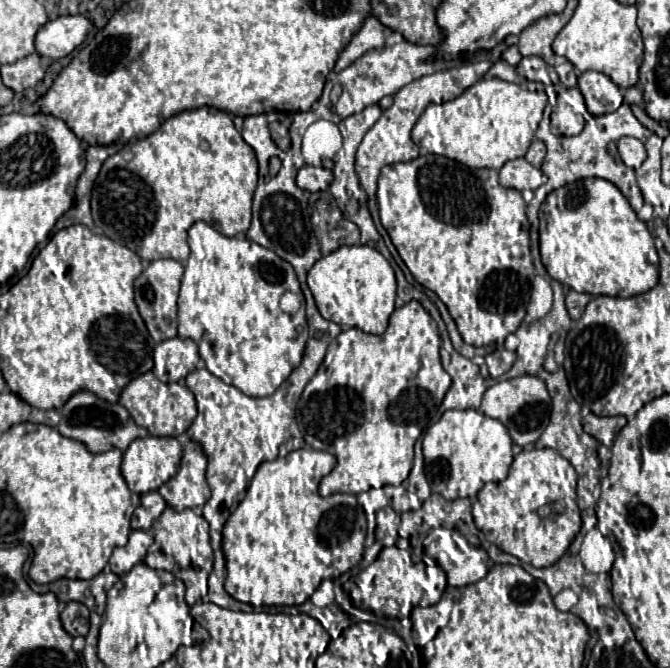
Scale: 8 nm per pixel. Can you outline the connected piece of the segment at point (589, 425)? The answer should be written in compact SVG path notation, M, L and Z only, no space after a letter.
M587 414L583 418L583 430L591 434L595 440L599 440L605 446L611 446L615 436L621 432L621 428L627 424L623 416L611 416L611 418L601 418L595 414Z

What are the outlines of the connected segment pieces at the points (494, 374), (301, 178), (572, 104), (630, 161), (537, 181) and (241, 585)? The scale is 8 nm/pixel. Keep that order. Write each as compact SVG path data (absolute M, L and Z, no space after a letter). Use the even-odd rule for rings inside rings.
M509 350L487 354L485 356L485 364L487 366L485 364L481 366L481 376L489 378L489 374L491 374L491 378L499 378L505 372L509 372L509 368L513 366L513 362L515 362L515 352L509 352ZM487 368L489 368L489 372L487 372Z
M305 164L297 174L297 186L309 192L321 192L327 190L333 180L333 172L323 166L309 166Z
M563 88L557 96L557 106L551 114L551 126L561 136L575 136L585 126L585 98L577 88Z
M621 138L617 142L617 148L619 148L619 156L621 160L629 166L629 168L639 168L643 164L643 160L647 158L645 154L645 146L641 140L637 138Z
M525 158L511 160L499 170L499 184L505 188L535 190L545 182L547 182L547 176L539 168L531 166Z
M301 448L301 450L293 450L289 452L285 458L277 458L273 462L263 462L263 466L259 466L259 470L255 472L247 494L243 498L243 502L237 506L237 510L229 516L229 520L225 522L223 528L223 552L225 552L225 560L227 560L227 580L225 580L225 590L239 602L247 602L253 604L253 607L265 606L293 606L293 604L303 604L305 600L311 598L311 594L317 590L317 586L321 584L323 578L329 576L329 568L331 564L341 564L341 574L353 566L357 566L363 558L363 544L365 544L365 532L367 532L367 520L365 520L365 512L363 508L357 504L357 498L353 494L335 494L329 498L319 496L317 492L317 484L319 480L329 474L335 466L335 456L329 452L321 452L321 450L313 450L313 448Z

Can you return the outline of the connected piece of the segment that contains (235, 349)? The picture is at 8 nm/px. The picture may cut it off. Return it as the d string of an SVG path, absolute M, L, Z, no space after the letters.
M195 222L189 228L189 246L191 256L185 264L185 276L179 292L179 336L197 342L205 368L225 384L233 384L247 396L273 394L299 366L307 344L305 306L301 306L295 314L285 314L279 308L279 298L283 292L303 296L293 266L275 252L247 238L223 236L207 222Z

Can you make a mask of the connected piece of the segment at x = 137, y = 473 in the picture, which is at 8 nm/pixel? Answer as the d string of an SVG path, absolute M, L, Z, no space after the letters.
M157 436L137 438L123 452L121 474L123 474L123 478L125 478L131 492L143 494L143 492L157 490L171 476L175 476L175 472L179 468L179 462L181 462L181 444L177 438L171 438L171 436L169 438L157 438Z

